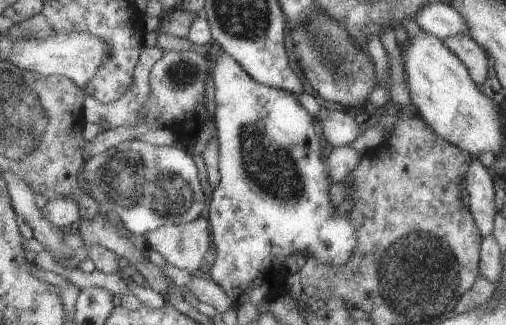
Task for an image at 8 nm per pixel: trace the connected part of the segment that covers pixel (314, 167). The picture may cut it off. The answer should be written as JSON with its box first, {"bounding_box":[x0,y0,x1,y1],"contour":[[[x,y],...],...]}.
{"bounding_box":[206,49,357,309],"contour":[[[217,49],[210,58],[213,62],[211,76],[215,84],[215,128],[221,180],[212,198],[207,201],[206,217],[217,251],[214,265],[206,275],[226,292],[233,309],[245,304],[257,306],[265,301],[267,294],[267,258],[273,262],[273,268],[281,268],[285,256],[297,252],[305,252],[305,260],[315,257],[320,263],[343,264],[357,246],[357,226],[349,217],[333,215],[336,208],[329,200],[331,172],[327,164],[327,145],[319,142],[311,116],[307,110],[303,110],[299,100],[295,100],[296,96],[291,93],[287,98],[285,89],[258,83],[226,52]]]}

